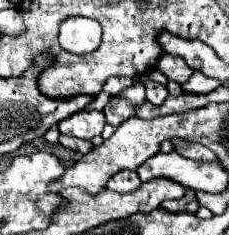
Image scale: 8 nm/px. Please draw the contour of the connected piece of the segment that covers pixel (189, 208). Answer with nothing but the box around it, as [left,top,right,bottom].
[162,190,200,212]

